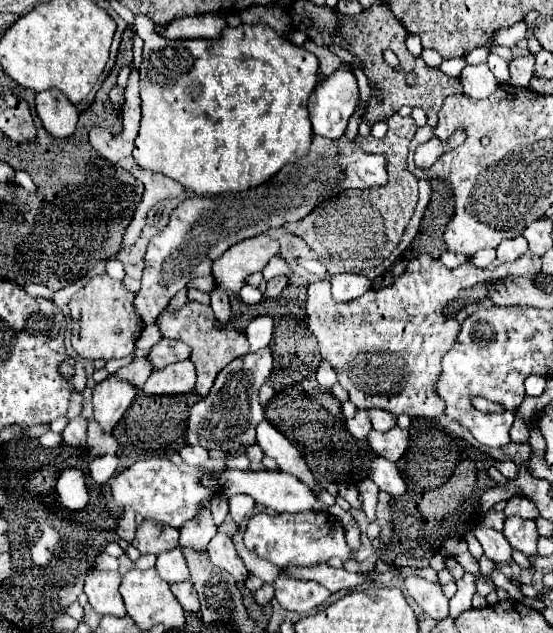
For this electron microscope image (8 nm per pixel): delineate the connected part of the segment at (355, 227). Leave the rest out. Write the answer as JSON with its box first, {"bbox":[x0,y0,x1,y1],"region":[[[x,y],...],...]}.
{"bbox":[284,115,418,271],"region":[[[392,115],[386,119],[388,133],[384,139],[374,137],[356,137],[354,143],[366,153],[382,153],[386,157],[388,183],[382,189],[348,189],[330,199],[326,199],[318,209],[314,209],[308,217],[298,223],[284,225],[286,231],[304,239],[310,249],[326,261],[332,261],[346,271],[362,271],[372,269],[378,261],[386,259],[400,243],[404,227],[414,215],[414,207],[418,201],[418,181],[406,169],[408,145],[416,133],[416,125],[412,117]]]}

